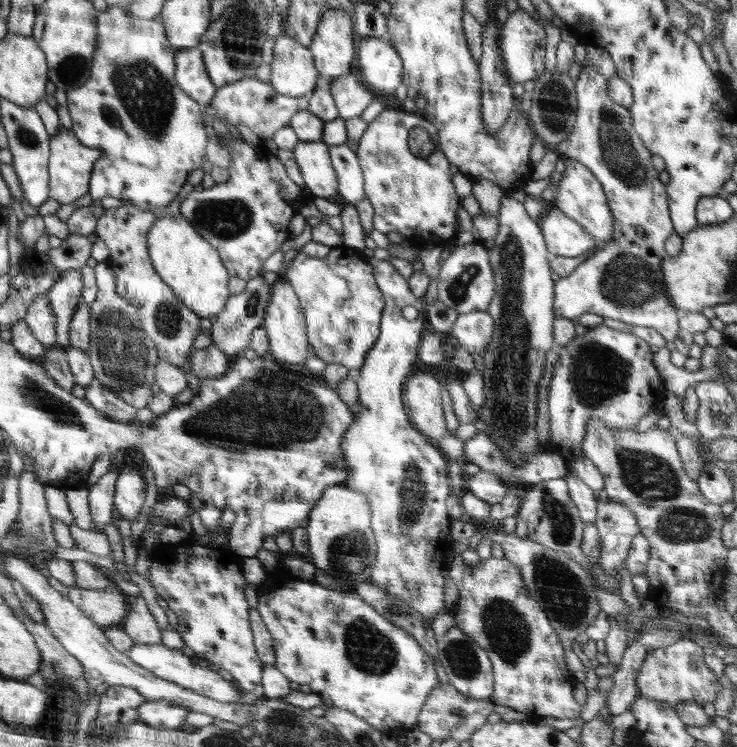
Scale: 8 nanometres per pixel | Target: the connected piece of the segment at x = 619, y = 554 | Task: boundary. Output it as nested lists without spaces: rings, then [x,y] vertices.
[[[612,500],[599,502],[595,525],[602,546],[597,564],[608,576],[624,574],[624,562],[633,538],[641,532],[634,513]]]

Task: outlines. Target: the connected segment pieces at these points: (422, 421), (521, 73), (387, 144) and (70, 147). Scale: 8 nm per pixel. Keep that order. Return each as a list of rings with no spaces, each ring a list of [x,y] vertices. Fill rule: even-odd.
[[[411,374],[411,377],[404,387],[411,423],[437,445],[448,435],[441,398],[443,385],[432,374]]]
[[[511,6],[510,17],[500,27],[499,47],[504,59],[505,71],[512,84],[535,81],[545,70],[546,32],[543,26],[522,9]]]
[[[384,109],[357,140],[355,153],[363,172],[365,196],[373,206],[373,228],[378,232],[399,232],[407,240],[418,236],[428,243],[446,243],[457,236],[454,225],[462,198],[454,191],[448,160],[433,152],[434,134],[425,118]]]
[[[60,125],[57,135],[51,138],[51,197],[61,204],[72,204],[88,194],[91,174],[100,159],[97,148],[84,145],[72,130]]]

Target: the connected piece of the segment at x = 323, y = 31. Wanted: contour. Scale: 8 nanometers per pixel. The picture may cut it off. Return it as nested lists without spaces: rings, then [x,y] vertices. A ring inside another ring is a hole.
[[[332,9],[326,11],[318,23],[309,49],[313,54],[314,66],[319,72],[317,86],[329,88],[335,78],[350,74],[350,64],[356,54],[356,43],[358,37],[354,31],[353,16],[350,16],[342,9]]]

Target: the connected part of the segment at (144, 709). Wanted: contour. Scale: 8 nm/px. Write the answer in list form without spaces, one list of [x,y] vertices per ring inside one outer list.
[[[151,700],[141,704],[139,720],[157,729],[178,729],[185,723],[189,710],[169,700]]]

